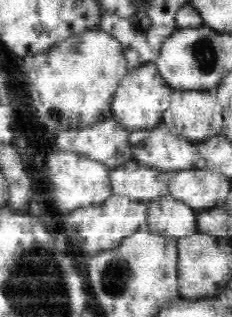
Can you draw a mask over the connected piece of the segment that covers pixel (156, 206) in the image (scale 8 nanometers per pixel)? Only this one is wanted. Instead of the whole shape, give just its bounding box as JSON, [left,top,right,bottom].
[146,194,197,238]

